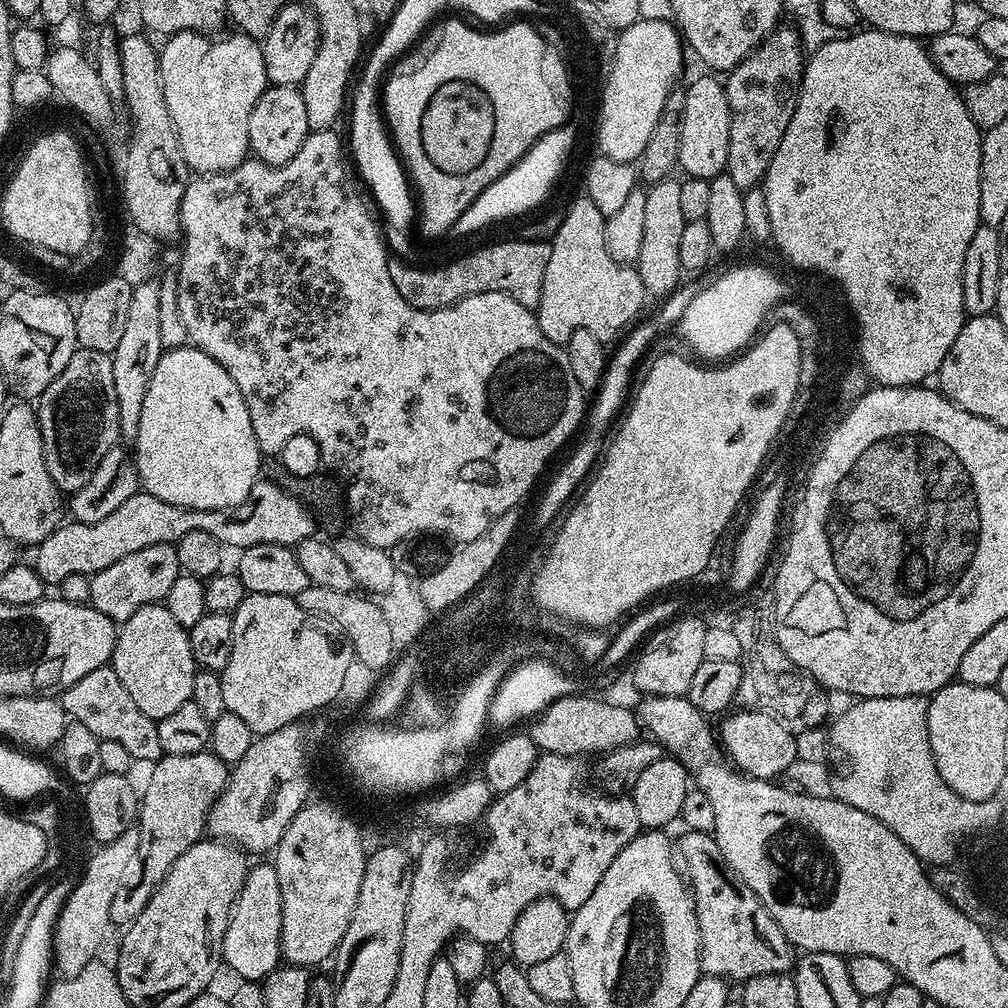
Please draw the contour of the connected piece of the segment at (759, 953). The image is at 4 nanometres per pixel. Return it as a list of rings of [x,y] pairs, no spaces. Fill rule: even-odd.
[[[685,831],[683,835],[680,844],[678,840],[678,856],[682,864],[684,859],[686,880],[698,914],[701,973],[723,976],[729,982],[745,982],[760,975],[791,973],[794,968],[792,945],[760,899],[740,879],[728,881],[729,873],[722,867],[715,839],[707,832]]]

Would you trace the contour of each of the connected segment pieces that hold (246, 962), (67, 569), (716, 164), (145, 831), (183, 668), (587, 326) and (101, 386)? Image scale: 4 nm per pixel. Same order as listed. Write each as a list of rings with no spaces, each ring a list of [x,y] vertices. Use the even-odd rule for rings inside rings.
[[[266,862],[266,864],[253,863],[248,870],[248,877],[246,882],[242,886],[242,890],[238,894],[236,899],[236,905],[232,907],[232,916],[228,920],[226,926],[226,934],[222,938],[222,960],[223,963],[228,964],[231,969],[236,970],[244,982],[260,982],[264,977],[269,976],[274,969],[281,963],[281,951],[280,951],[280,935],[282,934],[282,891],[279,890],[278,874],[275,872],[275,866],[272,862]]]
[[[263,478],[256,481],[246,502],[236,508],[222,510],[194,510],[186,506],[174,506],[141,490],[126,498],[126,502],[122,502],[122,506],[114,510],[114,514],[101,518],[98,522],[61,523],[35,549],[34,567],[36,573],[44,579],[45,585],[58,586],[62,578],[70,578],[70,574],[82,574],[91,578],[98,570],[106,570],[106,566],[126,558],[126,554],[134,554],[134,550],[159,544],[175,545],[194,530],[202,530],[218,538],[225,549],[243,550],[255,544],[295,546],[304,540],[313,539],[317,535],[316,528],[318,529],[317,517],[307,504],[282,490],[282,486],[272,480]]]
[[[704,74],[684,92],[684,109],[680,127],[680,163],[688,176],[709,181],[721,175],[728,166],[730,146],[730,106],[724,93],[723,83],[715,75]]]
[[[210,750],[199,752],[198,754],[174,754],[163,755],[155,761],[154,775],[152,775],[150,786],[147,787],[146,794],[138,800],[138,831],[140,833],[140,850],[142,864],[142,878],[136,886],[126,886],[119,890],[114,897],[114,902],[110,905],[110,920],[113,925],[127,926],[146,910],[146,902],[154,894],[154,890],[166,878],[170,866],[190,850],[205,835],[208,826],[208,815],[214,806],[214,802],[220,797],[220,792],[228,784],[229,765],[224,764]]]
[[[163,603],[142,606],[138,614],[130,614],[130,618],[119,625],[110,667],[118,674],[122,686],[126,686],[130,698],[134,698],[138,710],[155,721],[174,714],[178,706],[191,701],[198,671],[190,650],[188,629],[171,616]]]
[[[580,194],[566,208],[562,226],[558,226],[558,234],[550,241],[550,262],[546,262],[542,298],[535,313],[537,322],[542,326],[542,334],[555,344],[567,345],[574,330],[590,330],[594,338],[615,341],[637,319],[635,316],[646,301],[642,278],[635,267],[614,262],[606,251],[605,219],[588,195]]]
[[[80,348],[70,362],[66,362],[66,370],[46,386],[35,409],[50,478],[61,493],[82,490],[82,486],[90,482],[90,474],[94,474],[98,462],[106,458],[106,450],[117,447],[120,440],[118,394],[114,394],[111,355]]]

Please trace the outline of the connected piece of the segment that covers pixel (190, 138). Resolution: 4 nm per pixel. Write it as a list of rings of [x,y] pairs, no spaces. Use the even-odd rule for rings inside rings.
[[[177,32],[159,49],[166,106],[176,127],[182,158],[196,174],[228,172],[246,159],[250,152],[250,110],[269,87],[261,41],[235,35],[213,38],[203,32]]]

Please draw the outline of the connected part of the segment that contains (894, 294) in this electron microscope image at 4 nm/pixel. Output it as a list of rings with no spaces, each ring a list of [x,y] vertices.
[[[856,30],[851,34],[844,34],[836,38],[840,40],[828,40],[813,56],[811,53],[807,57],[804,65],[804,81],[800,84],[800,93],[798,94],[798,102],[794,110],[794,118],[790,118],[790,126],[786,126],[786,130],[782,134],[782,142],[770,162],[768,173],[764,175],[762,187],[764,189],[764,197],[766,198],[766,214],[770,214],[771,243],[773,245],[777,244],[780,247],[781,254],[789,260],[793,269],[798,270],[801,264],[811,265],[815,268],[822,268],[843,281],[844,287],[848,289],[848,296],[852,299],[852,304],[855,305],[856,311],[860,314],[860,322],[863,324],[864,359],[867,360],[866,370],[875,377],[879,377],[880,380],[885,381],[886,388],[911,388],[931,381],[928,379],[931,376],[933,379],[939,373],[942,362],[946,358],[946,354],[950,354],[950,346],[954,346],[954,338],[958,338],[958,330],[962,330],[966,319],[964,299],[962,298],[962,270],[966,262],[966,250],[970,247],[970,238],[974,238],[974,234],[981,225],[980,141],[982,139],[982,129],[976,125],[974,118],[970,118],[970,110],[966,110],[966,102],[961,89],[953,84],[951,80],[948,80],[946,74],[942,74],[942,70],[938,70],[938,66],[932,61],[932,55],[928,52],[927,47],[917,37],[899,36],[898,34],[877,32],[875,30],[860,31]]]

